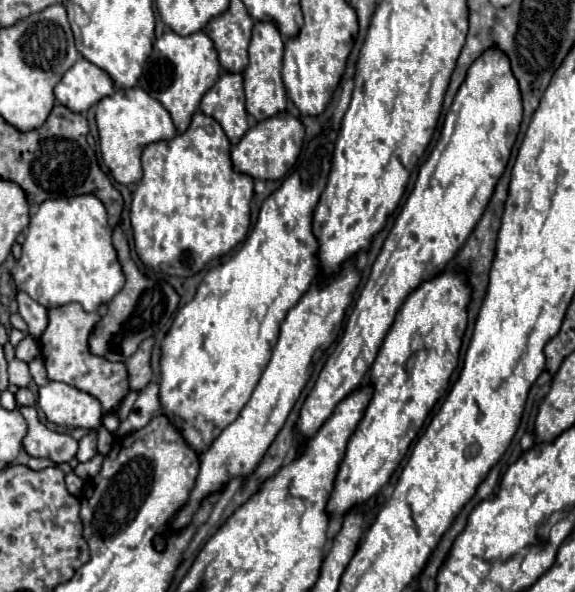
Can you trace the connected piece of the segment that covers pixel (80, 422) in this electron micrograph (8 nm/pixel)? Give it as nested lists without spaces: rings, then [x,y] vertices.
[[[47,382],[45,386],[39,388],[39,400],[37,400],[39,408],[45,412],[47,420],[53,422],[55,426],[65,426],[65,428],[87,428],[87,430],[97,431],[97,451],[100,454],[107,455],[113,444],[113,435],[103,426],[101,426],[101,416],[103,416],[103,410],[101,410],[101,402],[87,394],[87,392],[81,392],[65,382]]]

